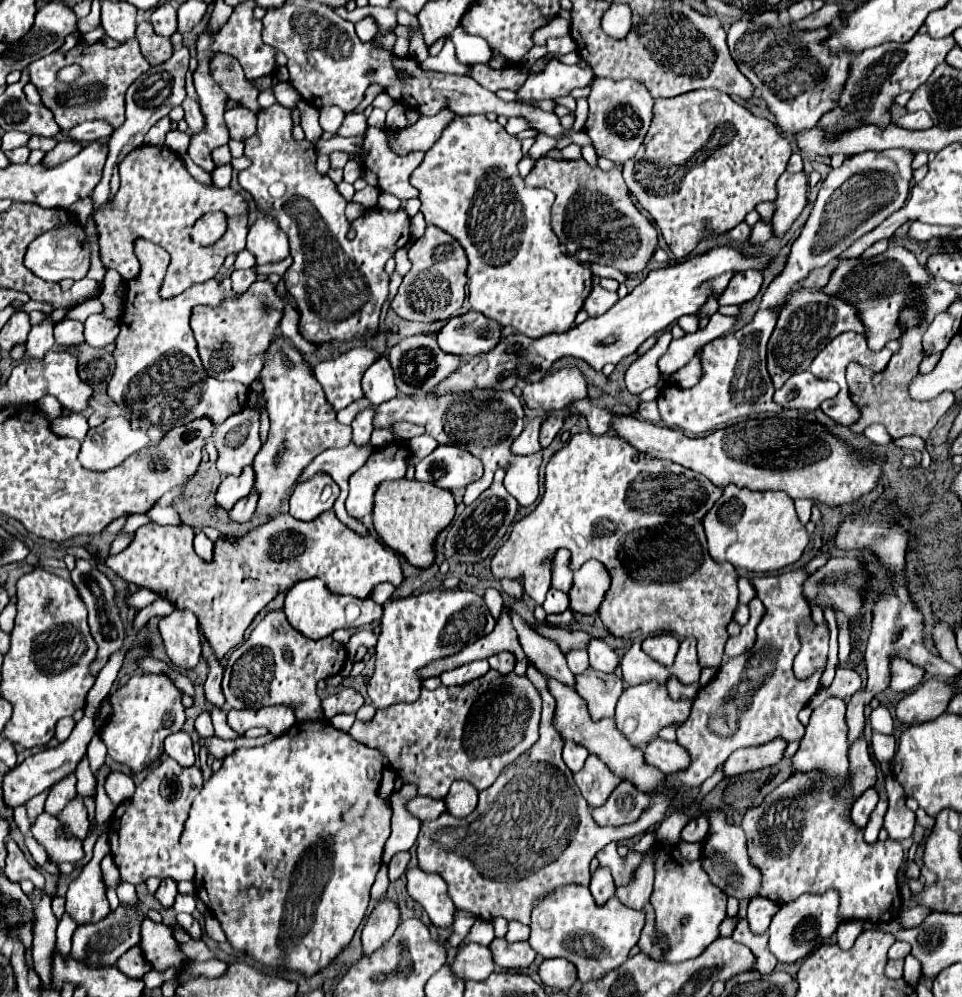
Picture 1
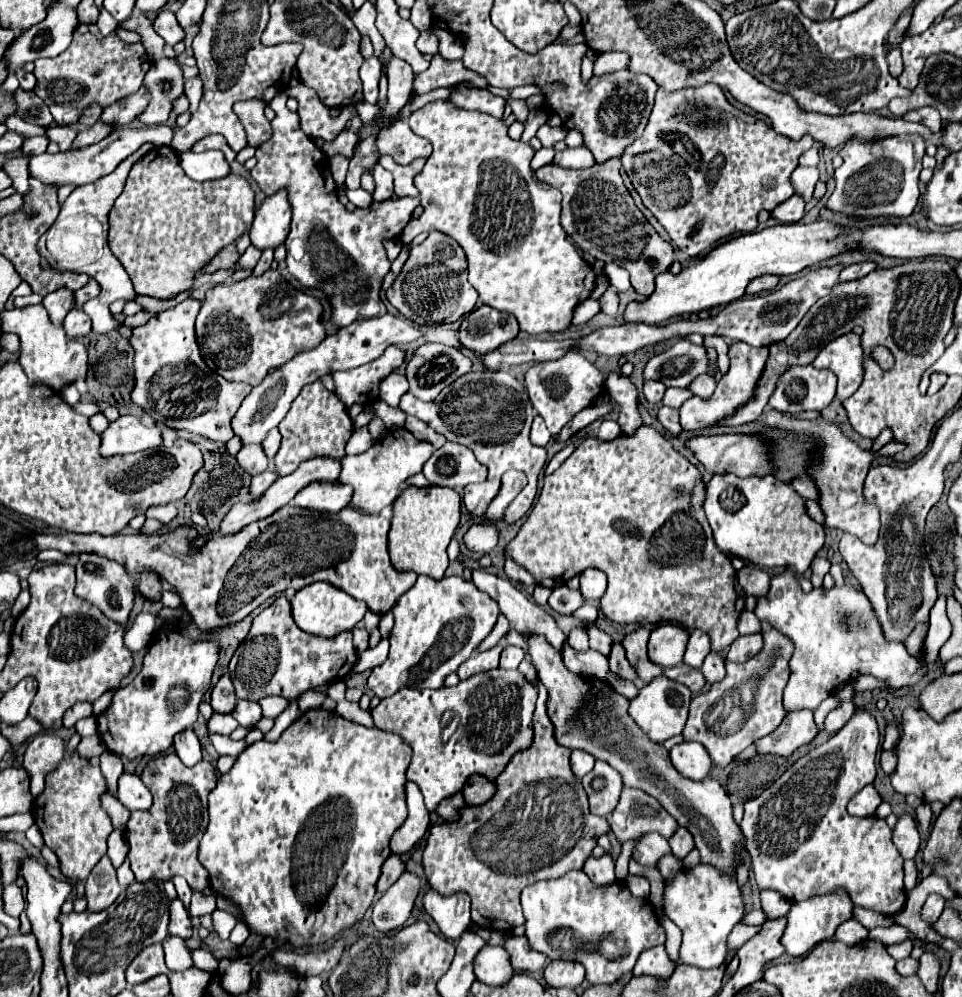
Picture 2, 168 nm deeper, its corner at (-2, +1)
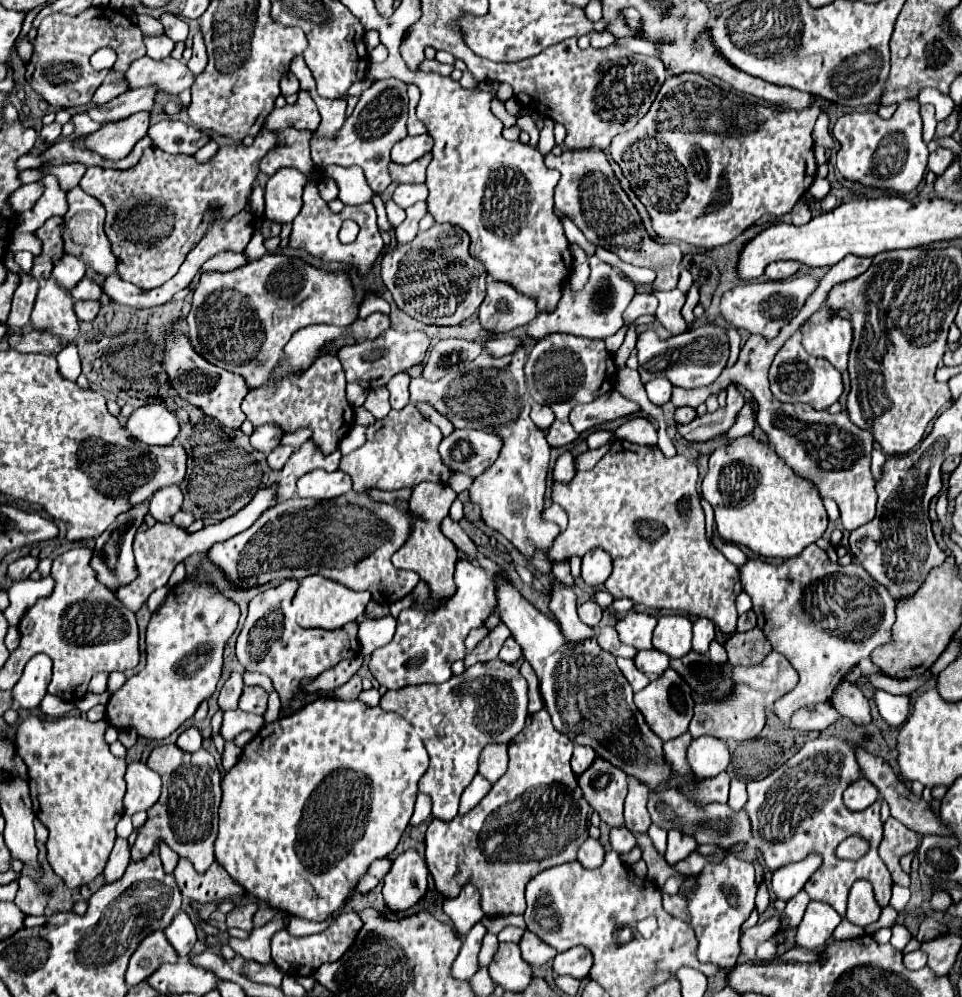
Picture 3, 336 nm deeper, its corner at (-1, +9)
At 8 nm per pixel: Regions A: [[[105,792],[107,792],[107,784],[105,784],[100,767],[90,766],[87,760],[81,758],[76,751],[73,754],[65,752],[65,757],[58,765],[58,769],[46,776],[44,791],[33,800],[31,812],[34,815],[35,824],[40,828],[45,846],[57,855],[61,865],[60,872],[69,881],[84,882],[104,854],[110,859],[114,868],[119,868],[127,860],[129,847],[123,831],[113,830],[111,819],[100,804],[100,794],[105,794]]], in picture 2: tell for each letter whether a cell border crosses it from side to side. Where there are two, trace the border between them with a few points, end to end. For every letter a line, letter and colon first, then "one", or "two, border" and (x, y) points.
A: two, border (113, 830), (106, 838), (105, 853)

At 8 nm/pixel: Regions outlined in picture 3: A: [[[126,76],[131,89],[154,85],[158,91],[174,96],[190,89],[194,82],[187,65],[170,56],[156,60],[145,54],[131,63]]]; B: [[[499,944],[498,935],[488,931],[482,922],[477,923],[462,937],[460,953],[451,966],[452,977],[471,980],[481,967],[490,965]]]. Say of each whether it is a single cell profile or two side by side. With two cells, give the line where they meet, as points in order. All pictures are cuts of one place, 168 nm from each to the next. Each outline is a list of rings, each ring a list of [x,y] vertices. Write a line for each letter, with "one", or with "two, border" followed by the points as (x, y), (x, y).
A: one
B: two, border (487, 930), (480, 941), (481, 945), (478, 951), (479, 968)

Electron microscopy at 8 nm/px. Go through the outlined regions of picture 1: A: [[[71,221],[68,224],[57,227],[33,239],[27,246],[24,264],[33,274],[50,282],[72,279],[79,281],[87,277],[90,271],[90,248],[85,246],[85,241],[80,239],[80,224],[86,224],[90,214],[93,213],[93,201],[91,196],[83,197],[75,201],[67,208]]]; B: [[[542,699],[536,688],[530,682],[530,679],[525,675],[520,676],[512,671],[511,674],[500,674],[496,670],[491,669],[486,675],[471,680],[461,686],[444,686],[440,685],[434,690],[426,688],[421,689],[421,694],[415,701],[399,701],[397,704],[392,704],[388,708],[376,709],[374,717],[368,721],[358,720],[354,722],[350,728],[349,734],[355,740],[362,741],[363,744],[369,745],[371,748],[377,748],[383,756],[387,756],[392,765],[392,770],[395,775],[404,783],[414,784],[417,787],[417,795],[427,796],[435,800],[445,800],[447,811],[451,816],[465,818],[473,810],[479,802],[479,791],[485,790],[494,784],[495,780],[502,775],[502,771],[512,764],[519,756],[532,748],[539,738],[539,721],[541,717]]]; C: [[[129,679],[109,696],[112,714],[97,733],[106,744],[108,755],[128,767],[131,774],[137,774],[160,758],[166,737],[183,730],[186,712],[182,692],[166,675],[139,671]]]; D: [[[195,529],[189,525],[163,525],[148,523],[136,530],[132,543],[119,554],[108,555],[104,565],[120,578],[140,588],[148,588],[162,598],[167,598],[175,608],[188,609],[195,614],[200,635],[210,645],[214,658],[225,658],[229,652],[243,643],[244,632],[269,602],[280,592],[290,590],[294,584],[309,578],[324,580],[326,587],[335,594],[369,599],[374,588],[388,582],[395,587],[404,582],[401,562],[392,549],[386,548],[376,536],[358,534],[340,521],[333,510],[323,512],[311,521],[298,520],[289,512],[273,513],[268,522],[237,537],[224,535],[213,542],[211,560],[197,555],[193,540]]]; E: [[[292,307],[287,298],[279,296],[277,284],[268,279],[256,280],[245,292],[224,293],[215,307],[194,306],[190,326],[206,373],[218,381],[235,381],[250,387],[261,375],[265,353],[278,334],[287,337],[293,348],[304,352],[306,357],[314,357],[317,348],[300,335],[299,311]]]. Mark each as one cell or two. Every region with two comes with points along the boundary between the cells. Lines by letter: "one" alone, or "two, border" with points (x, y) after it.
A: one
B: two, border (478, 791), (465, 779), (458, 779), (450, 786), (445, 799)
C: one
D: one
E: two, border (286, 298), (284, 300), (283, 315), (278, 327), (280, 333)

